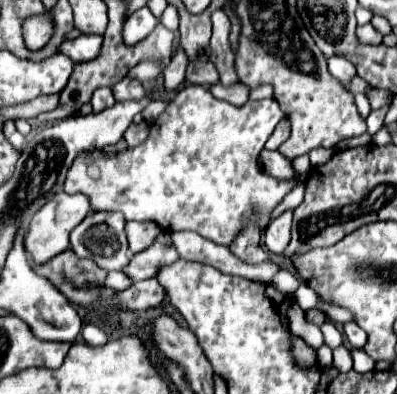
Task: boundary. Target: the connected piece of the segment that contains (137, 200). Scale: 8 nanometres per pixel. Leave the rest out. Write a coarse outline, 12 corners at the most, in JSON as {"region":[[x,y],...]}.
{"region":[[185,86],[121,154],[79,154],[91,210],[229,246],[295,186],[259,168],[285,118]]}

